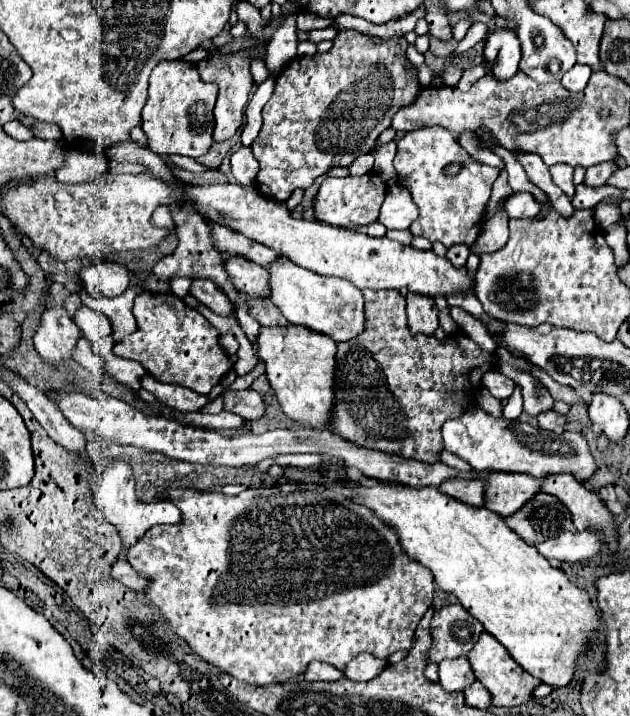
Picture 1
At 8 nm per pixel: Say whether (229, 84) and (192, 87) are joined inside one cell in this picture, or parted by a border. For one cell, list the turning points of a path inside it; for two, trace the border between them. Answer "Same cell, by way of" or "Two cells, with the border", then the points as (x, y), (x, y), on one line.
Two cells, with the border (195, 64), (200, 74), (200, 79), (203, 82), (217, 83), (219, 87), (214, 107), (215, 127), (213, 138), (215, 142)

